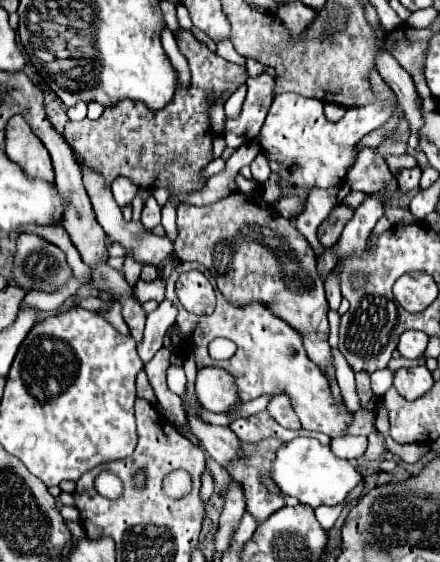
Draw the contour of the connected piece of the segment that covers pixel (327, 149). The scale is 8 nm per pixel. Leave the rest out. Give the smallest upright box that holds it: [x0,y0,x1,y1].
[260,69,398,211]

